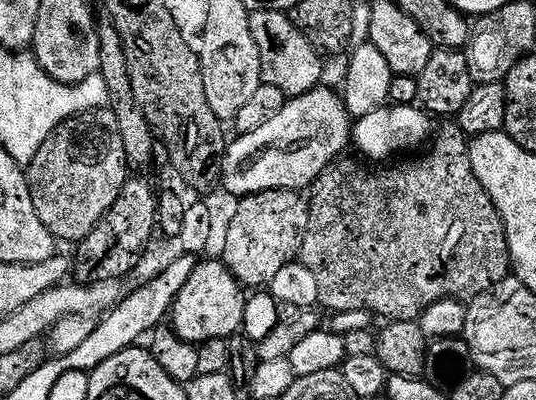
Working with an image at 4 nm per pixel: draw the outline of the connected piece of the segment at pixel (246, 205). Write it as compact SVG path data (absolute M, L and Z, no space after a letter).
M264 190L240 199L236 205L237 211L234 212L233 219L225 230L225 255L223 255L225 267L234 274L242 287L268 287L269 282L275 280L275 275L282 268L287 268L287 264L298 261L309 223L308 201L296 190Z

